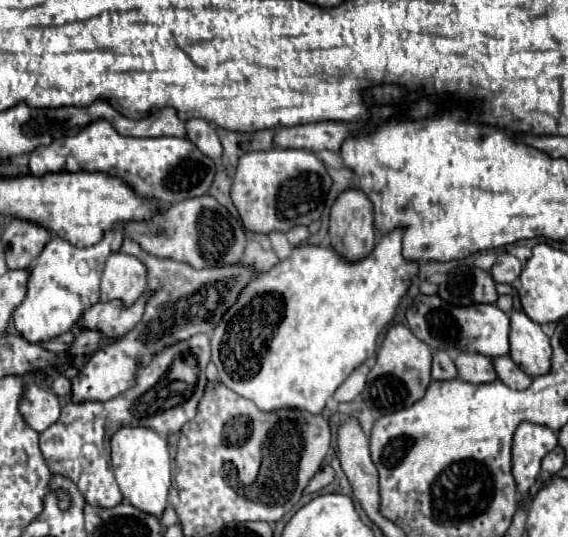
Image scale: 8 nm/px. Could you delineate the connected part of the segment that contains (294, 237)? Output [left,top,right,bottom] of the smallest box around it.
[287,227,309,247]

